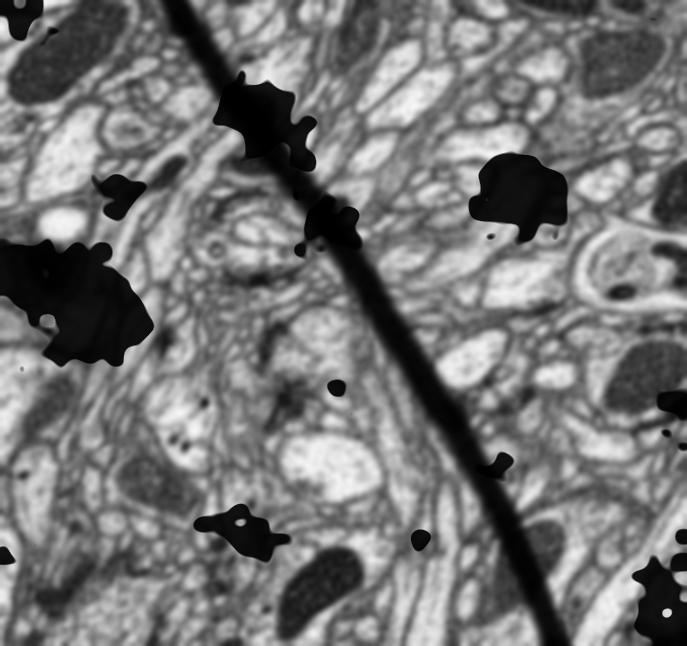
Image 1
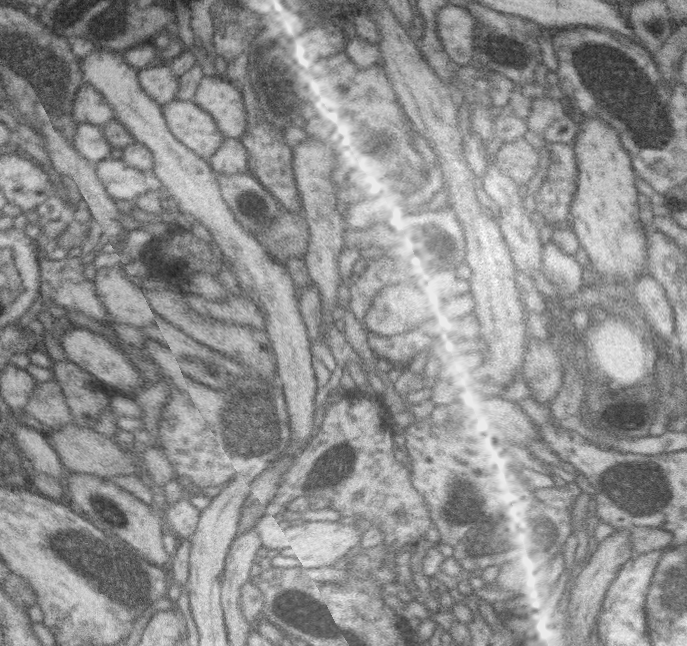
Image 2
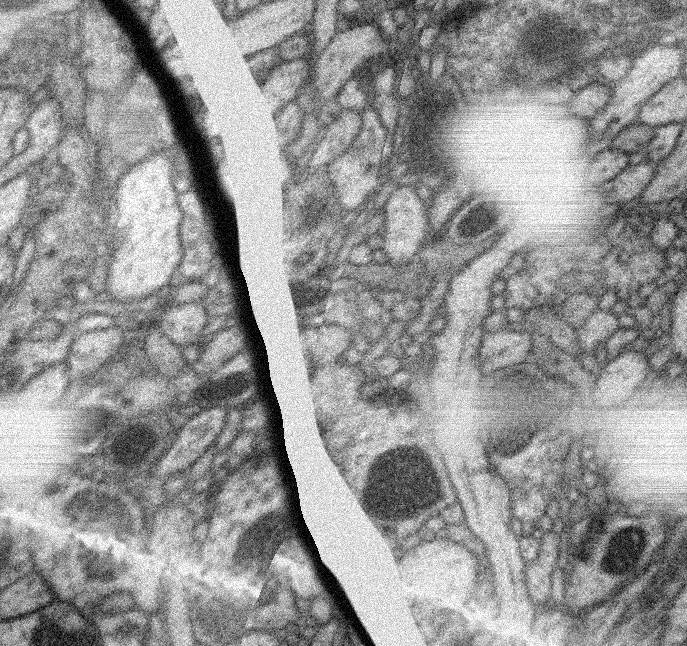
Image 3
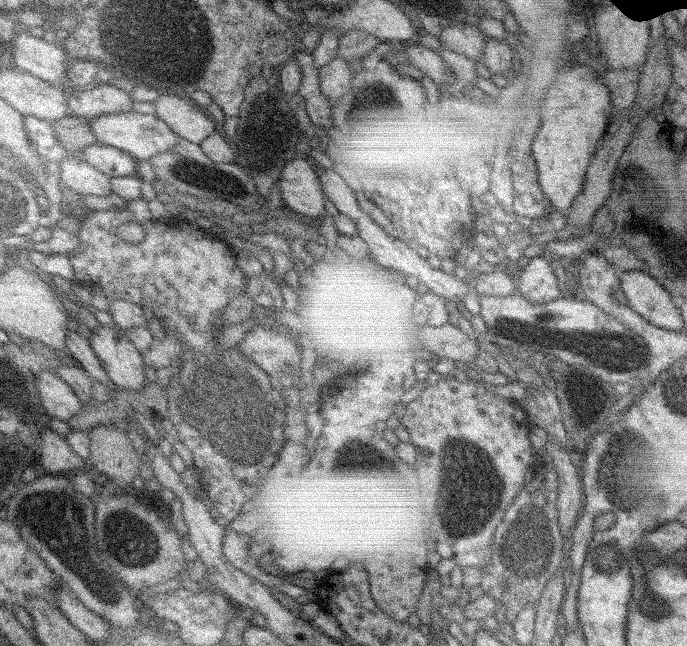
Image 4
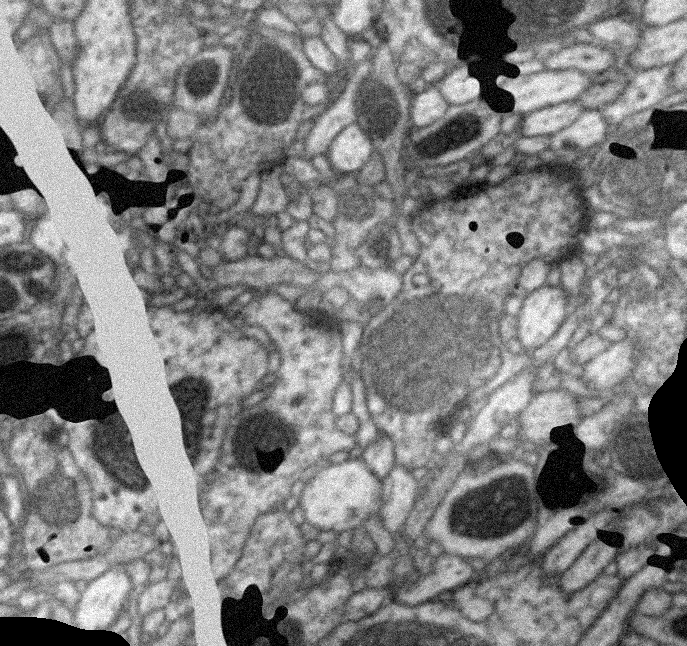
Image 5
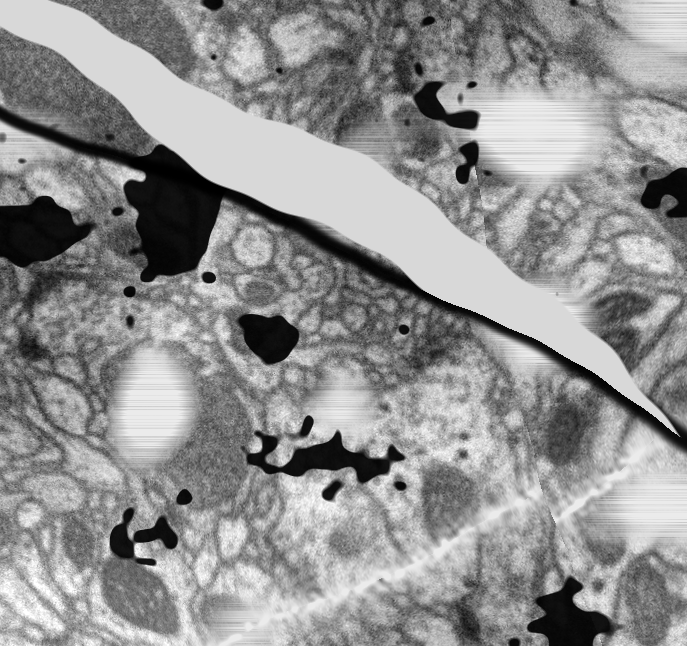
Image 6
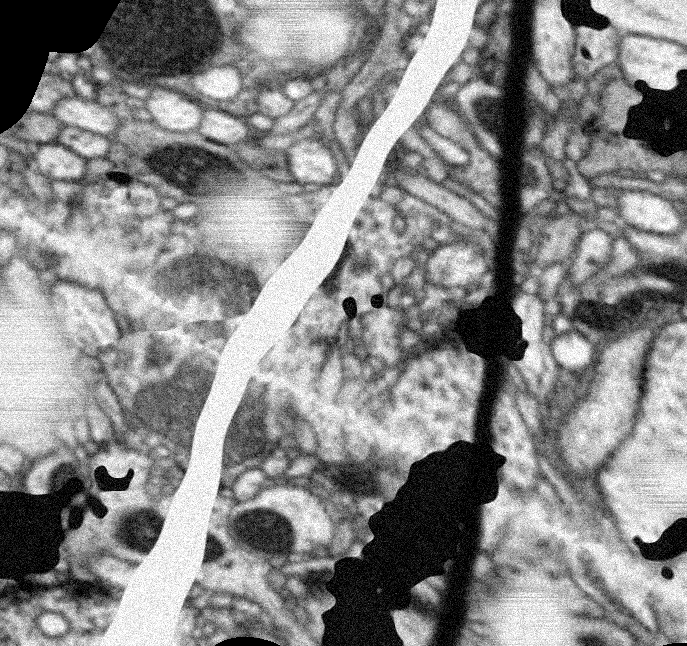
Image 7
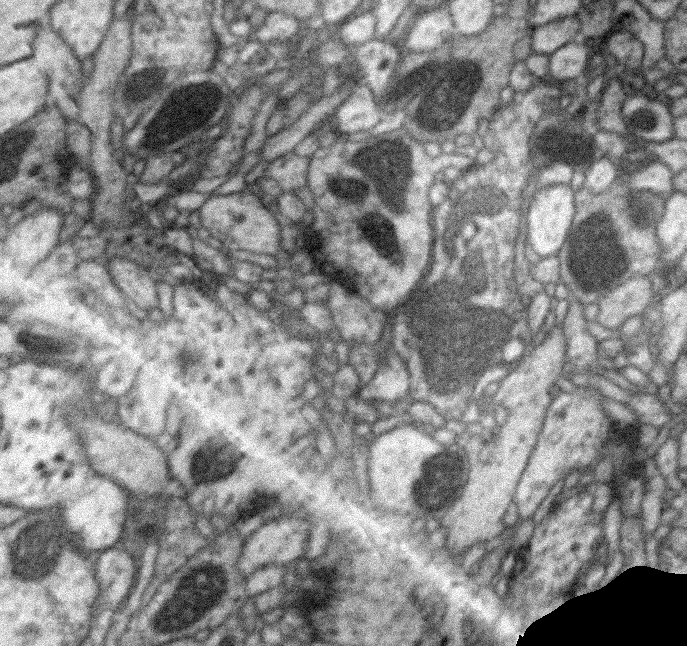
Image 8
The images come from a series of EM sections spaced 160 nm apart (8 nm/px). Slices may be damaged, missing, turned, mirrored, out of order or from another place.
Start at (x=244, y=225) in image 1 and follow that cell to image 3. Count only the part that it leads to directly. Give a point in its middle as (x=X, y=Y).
(x=396, y=482)

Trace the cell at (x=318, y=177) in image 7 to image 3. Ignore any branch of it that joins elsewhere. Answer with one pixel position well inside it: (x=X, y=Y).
(x=406, y=217)

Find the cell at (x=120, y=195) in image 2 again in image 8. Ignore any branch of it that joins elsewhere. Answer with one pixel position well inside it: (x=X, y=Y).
(x=568, y=62)

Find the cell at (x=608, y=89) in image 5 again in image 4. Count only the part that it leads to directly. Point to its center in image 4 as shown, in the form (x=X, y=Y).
(x=74, y=134)

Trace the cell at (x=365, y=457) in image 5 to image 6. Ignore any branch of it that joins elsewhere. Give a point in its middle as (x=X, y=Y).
(x=231, y=536)

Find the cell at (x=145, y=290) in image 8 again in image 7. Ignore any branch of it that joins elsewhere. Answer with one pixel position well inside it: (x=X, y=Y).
(x=560, y=237)

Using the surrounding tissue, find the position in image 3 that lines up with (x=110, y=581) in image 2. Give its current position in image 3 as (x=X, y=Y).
(x=634, y=624)

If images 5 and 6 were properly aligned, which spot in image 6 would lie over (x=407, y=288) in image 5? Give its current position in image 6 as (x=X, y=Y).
(x=224, y=367)

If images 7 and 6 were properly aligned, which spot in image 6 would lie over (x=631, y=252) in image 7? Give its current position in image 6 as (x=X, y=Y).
(x=607, y=287)

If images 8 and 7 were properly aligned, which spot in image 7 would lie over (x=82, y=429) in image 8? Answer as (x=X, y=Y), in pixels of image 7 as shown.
(x=612, y=408)

